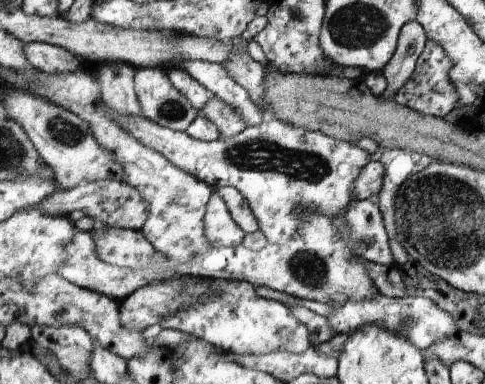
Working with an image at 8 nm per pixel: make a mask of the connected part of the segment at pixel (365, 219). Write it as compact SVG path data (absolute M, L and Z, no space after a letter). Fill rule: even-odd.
M373 199L355 201L346 212L350 225L350 248L355 256L380 265L394 266L390 235L380 209Z

